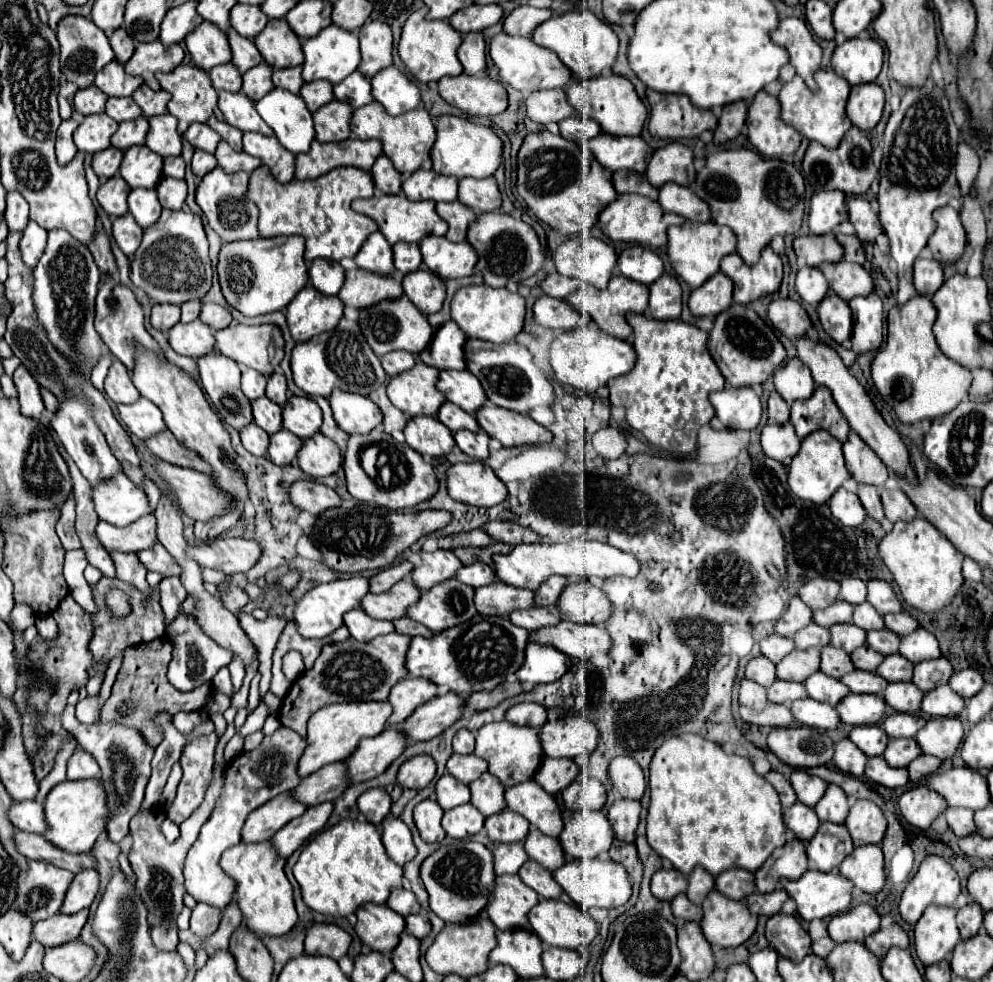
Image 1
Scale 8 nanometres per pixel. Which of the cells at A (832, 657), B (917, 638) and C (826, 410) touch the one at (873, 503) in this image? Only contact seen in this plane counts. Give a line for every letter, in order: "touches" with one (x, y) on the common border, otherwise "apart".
A: apart
B: apart
C: apart

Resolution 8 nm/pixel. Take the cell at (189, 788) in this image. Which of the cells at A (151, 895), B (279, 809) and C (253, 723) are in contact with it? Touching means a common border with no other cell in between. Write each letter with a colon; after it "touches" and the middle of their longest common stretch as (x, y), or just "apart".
A: touches (203, 797)
B: apart
C: apart

